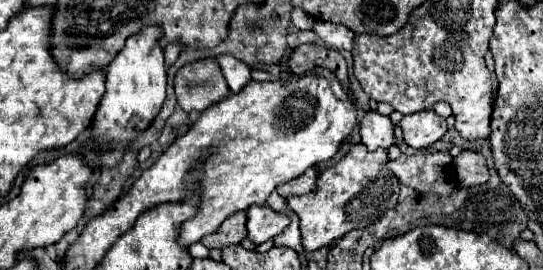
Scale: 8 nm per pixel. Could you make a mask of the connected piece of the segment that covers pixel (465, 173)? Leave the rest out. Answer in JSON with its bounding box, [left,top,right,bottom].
[453,150,489,186]

